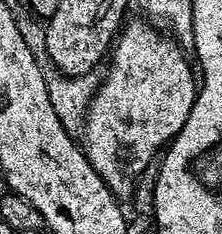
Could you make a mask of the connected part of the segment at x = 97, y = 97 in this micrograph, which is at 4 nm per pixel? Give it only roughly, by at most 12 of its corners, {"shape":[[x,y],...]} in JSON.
{"shape":[[160,27],[120,29],[83,121],[118,198],[183,130],[199,91]]}

